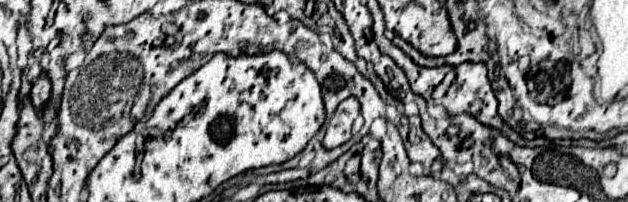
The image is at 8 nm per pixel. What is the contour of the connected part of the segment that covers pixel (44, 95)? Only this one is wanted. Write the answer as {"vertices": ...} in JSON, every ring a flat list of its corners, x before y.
{"vertices":[[40,75,34,79,34,85,32,85,32,91,30,91,30,97,32,97,32,105,38,113,42,113,44,105,48,103,50,99,50,91,52,91,52,85,50,81,46,79,46,75]]}

